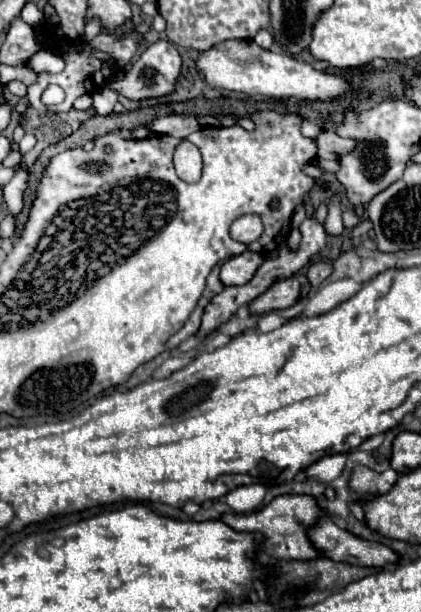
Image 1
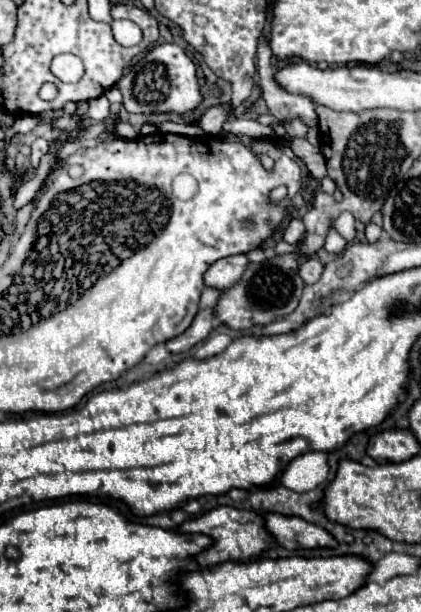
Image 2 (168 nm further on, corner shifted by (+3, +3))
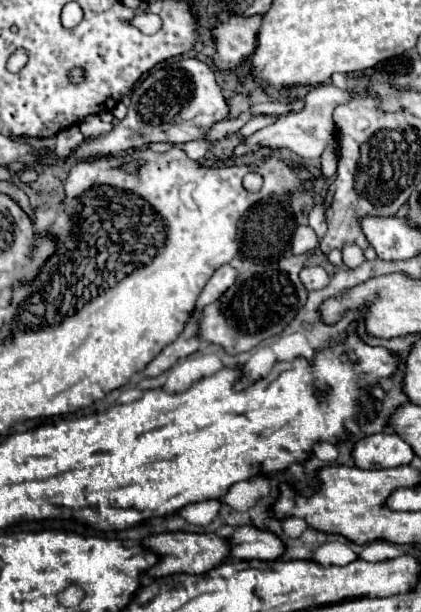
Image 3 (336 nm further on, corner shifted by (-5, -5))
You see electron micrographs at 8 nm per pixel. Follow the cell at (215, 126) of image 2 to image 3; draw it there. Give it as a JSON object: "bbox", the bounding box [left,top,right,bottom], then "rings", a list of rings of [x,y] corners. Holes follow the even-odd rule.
{"bbox":[212,15,262,71],"rings":[[[224,15],[212,29],[216,39],[214,65],[222,71],[234,71],[256,49],[256,35],[262,15],[244,19],[242,15]]]}

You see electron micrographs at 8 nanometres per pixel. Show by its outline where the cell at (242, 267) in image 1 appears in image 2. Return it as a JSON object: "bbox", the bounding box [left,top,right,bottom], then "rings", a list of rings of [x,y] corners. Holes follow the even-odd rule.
{"bbox":[204,255,250,291],"rings":[[[232,255],[232,257],[218,259],[204,273],[204,283],[214,289],[226,291],[230,285],[236,285],[242,279],[242,273],[246,271],[248,263],[250,261],[246,255]]]}

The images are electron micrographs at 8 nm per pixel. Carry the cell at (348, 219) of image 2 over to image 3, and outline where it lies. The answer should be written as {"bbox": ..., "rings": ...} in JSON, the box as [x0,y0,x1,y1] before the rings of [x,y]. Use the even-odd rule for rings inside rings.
{"bbox":[342,245,366,269],"rings":[[[346,245],[342,249],[342,253],[344,253],[344,265],[350,267],[350,269],[354,269],[354,267],[362,265],[362,261],[366,261],[364,253],[362,253],[362,249],[358,245]]]}

